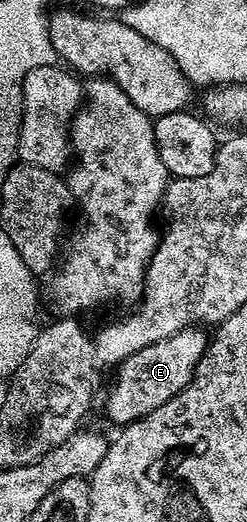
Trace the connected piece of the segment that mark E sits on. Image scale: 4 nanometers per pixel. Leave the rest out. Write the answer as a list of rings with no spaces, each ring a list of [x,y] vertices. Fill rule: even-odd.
[[[200,326],[189,327],[175,333],[175,337],[147,345],[147,349],[139,349],[139,353],[131,353],[131,357],[120,363],[115,371],[117,380],[105,403],[110,421],[116,425],[134,423],[147,417],[147,413],[155,413],[155,409],[167,405],[167,401],[175,398],[196,375],[197,367],[211,342],[210,336],[205,336],[201,331],[204,330]]]

